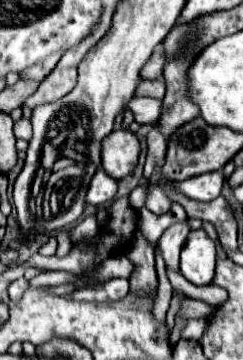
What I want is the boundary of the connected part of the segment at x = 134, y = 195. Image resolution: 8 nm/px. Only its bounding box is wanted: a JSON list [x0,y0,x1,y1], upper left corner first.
[130,184,148,210]

